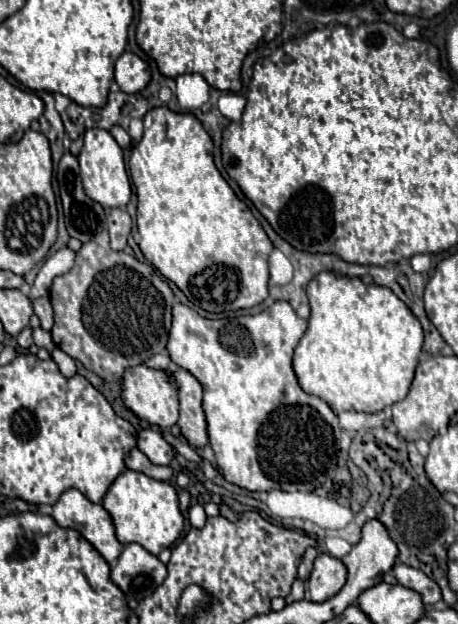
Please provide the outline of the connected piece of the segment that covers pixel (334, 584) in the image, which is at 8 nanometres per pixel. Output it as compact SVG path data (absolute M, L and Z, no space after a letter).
M321 553L315 559L315 569L309 577L309 591L311 601L321 603L341 591L341 587L347 581L347 569L341 559L331 557L327 553Z

